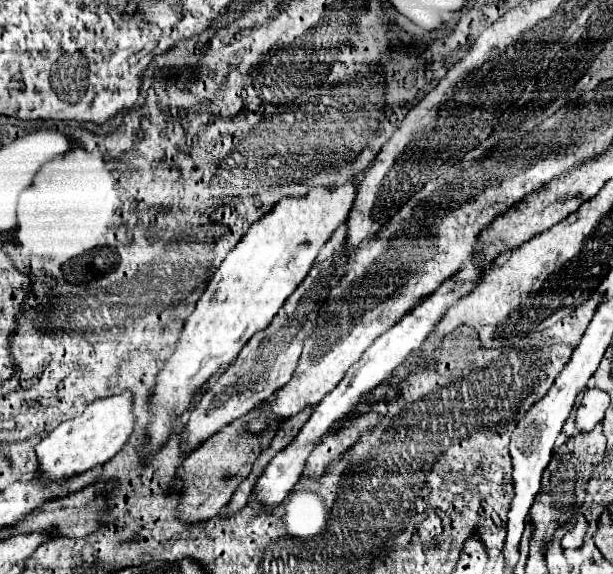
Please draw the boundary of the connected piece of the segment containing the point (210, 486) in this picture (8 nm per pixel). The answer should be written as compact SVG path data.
M249 411L247 415L235 419L235 423L227 423L227 427L223 427L223 431L217 431L211 439L207 439L207 443L203 443L203 447L195 449L185 459L181 473L179 473L185 479L183 503L179 507L181 521L195 523L201 519L215 517L219 513L219 509L229 503L237 485L243 479L247 479L259 453L269 447L269 443L277 431L267 431L267 435L259 435L259 439L253 439L253 435L239 435L239 427L243 427L243 423L247 423L247 419L255 419L255 411Z

